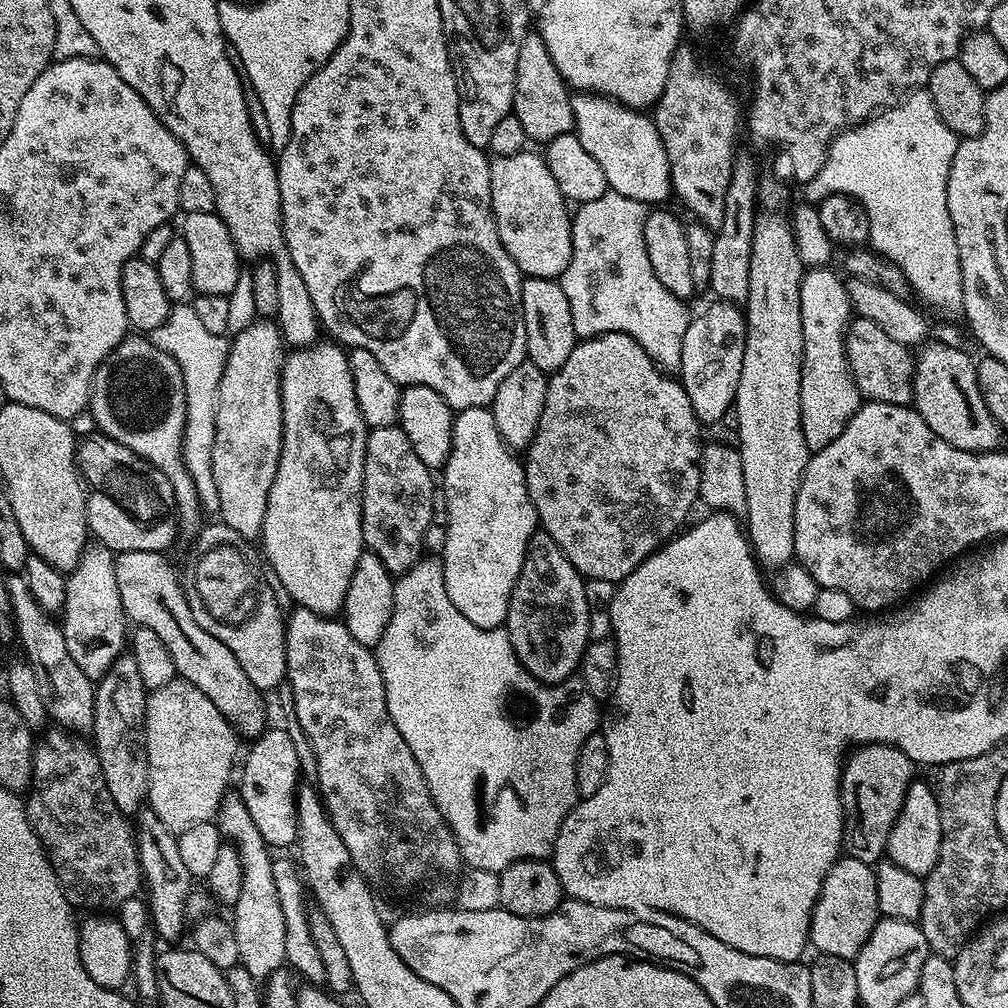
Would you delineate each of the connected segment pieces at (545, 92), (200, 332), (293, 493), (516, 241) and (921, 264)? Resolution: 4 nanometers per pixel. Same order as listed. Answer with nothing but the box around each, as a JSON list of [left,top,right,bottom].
[[511,34,576,146],[150,302,229,513],[264,342,369,617],[490,150,572,280],[807,90,964,317]]

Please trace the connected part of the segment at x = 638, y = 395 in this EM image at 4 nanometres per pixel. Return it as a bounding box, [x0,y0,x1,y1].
[523,332,702,580]

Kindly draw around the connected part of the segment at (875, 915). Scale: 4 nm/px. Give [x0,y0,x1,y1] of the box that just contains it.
[808,855,881,961]

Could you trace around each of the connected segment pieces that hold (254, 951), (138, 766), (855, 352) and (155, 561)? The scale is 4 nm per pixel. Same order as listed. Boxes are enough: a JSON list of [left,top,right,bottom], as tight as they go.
[[214,794,286,982],[90,654,148,814],[844,318,914,404],[114,550,269,742]]

